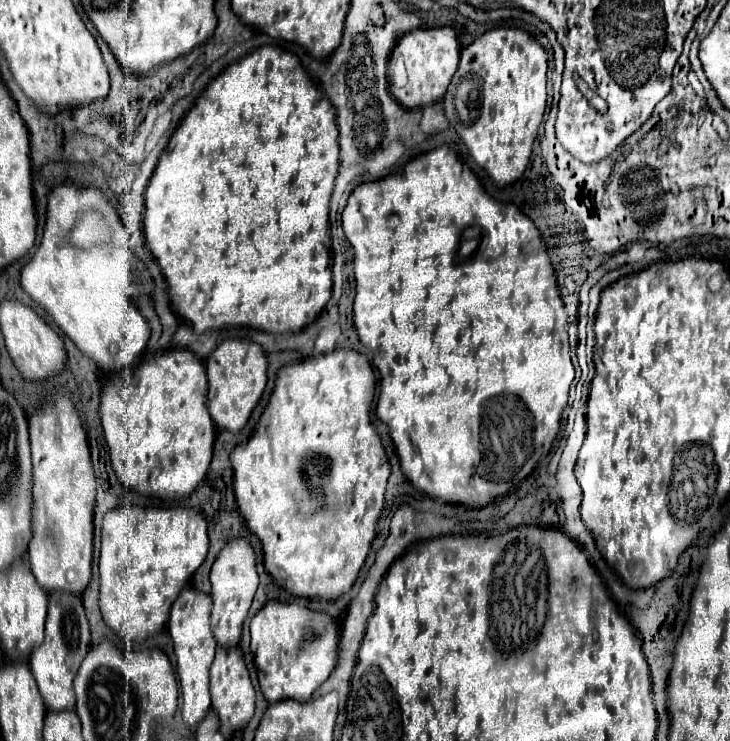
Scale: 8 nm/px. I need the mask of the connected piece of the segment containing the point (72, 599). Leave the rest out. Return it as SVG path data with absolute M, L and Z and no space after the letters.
M51 592L45 622L45 640L41 646L33 648L29 656L29 666L37 680L47 710L63 712L75 708L73 678L81 662L85 660L89 648L91 648L91 630L81 596L71 596L71 592Z

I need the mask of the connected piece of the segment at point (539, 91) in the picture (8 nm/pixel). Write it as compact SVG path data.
M493 28L479 36L461 52L459 68L443 98L443 110L449 124L455 128L471 158L493 178L497 186L505 186L521 178L529 164L531 146L543 120L547 102L547 68L549 56L533 34L519 28Z

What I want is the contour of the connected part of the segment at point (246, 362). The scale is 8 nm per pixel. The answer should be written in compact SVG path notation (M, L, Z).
M229 338L211 352L211 356L205 360L205 366L209 380L207 408L213 422L219 428L239 432L247 424L249 414L257 406L267 384L267 358L263 348L255 342Z

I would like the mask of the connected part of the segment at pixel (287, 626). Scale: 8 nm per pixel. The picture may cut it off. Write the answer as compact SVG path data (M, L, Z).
M269 600L253 616L249 630L258 684L267 702L279 702L283 698L307 702L327 680L335 668L335 660L339 660L341 626L323 610L315 612L293 602Z

